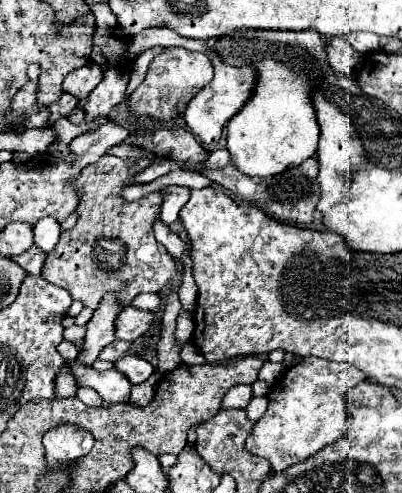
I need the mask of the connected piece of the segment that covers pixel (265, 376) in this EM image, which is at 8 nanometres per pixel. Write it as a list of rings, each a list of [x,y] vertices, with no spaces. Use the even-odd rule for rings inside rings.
[[[265,362],[263,366],[261,366],[261,370],[259,370],[259,380],[265,380],[267,384],[275,384],[279,378],[281,378],[281,374],[283,374],[283,364],[275,364],[275,362]]]

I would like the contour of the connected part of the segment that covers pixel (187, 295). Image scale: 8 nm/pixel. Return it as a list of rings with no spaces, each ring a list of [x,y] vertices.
[[[191,258],[183,266],[183,280],[181,280],[181,288],[179,288],[179,300],[181,300],[183,310],[195,310],[197,286],[195,286],[193,276],[191,276]]]

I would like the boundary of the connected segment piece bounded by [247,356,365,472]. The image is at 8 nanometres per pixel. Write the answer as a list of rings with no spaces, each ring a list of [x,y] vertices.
[[[305,356],[299,364],[289,366],[285,376],[267,394],[269,408],[247,438],[247,450],[269,460],[273,472],[283,472],[321,448],[335,444],[349,430],[349,414],[345,410],[347,390],[363,380],[365,374],[347,362]]]

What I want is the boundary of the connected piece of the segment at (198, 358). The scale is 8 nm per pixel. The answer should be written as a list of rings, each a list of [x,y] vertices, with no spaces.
[[[187,342],[187,346],[183,346],[183,350],[181,350],[181,360],[183,360],[185,364],[205,364],[205,362],[207,362],[207,360],[203,358],[203,354],[197,352],[197,348],[195,348],[193,342]]]

